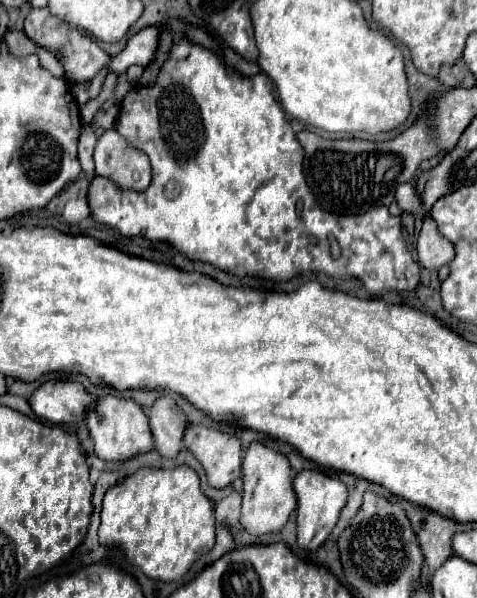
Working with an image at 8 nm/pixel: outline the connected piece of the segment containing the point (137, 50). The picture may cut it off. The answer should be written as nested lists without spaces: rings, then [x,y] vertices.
[[[145,27],[139,33],[131,35],[125,49],[121,53],[117,53],[115,57],[111,57],[109,73],[121,75],[131,65],[141,65],[141,67],[149,65],[149,61],[155,55],[155,49],[157,49],[157,35],[159,35],[157,27]]]

